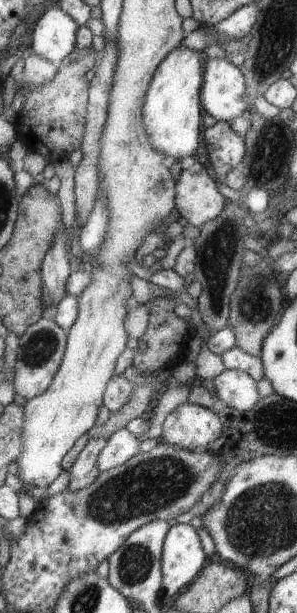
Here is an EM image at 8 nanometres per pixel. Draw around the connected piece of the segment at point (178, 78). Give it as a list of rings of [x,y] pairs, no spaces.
[[[178,44],[158,63],[142,99],[140,123],[148,145],[173,161],[194,155],[198,148],[201,124],[199,90],[202,86],[203,59],[202,53]]]

